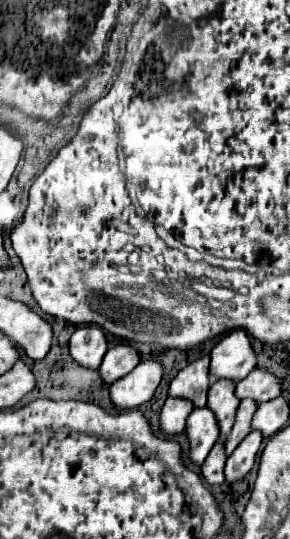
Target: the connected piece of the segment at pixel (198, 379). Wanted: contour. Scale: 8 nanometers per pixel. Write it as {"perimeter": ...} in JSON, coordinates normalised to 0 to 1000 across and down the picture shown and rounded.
{"perimeter":[[[721,659],[652,673],[638,685],[610,692],[610,699],[583,714],[590,737],[659,740],[672,755],[714,751],[714,725],[721,725]]]}

